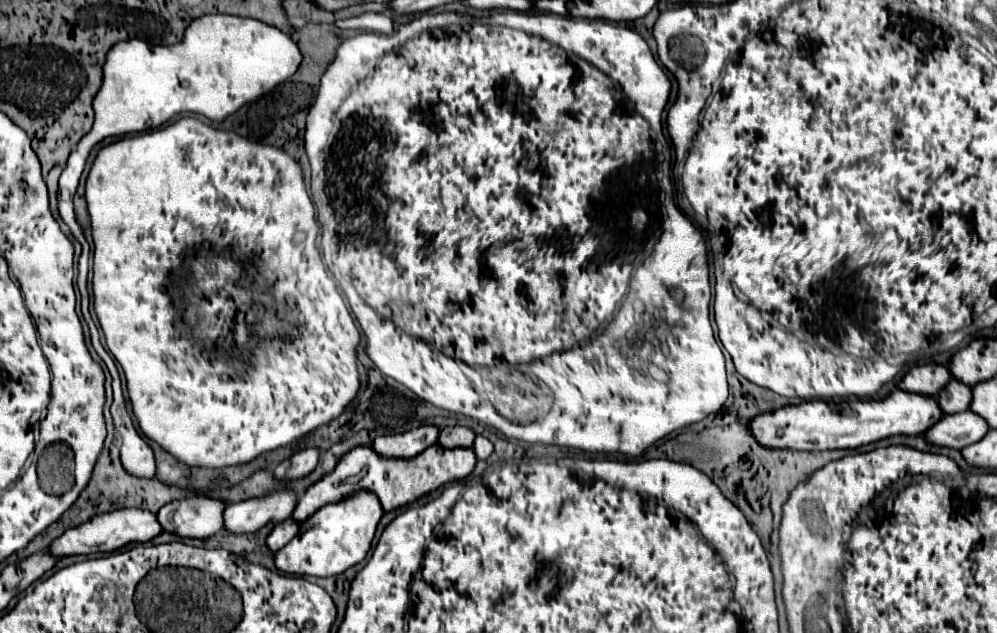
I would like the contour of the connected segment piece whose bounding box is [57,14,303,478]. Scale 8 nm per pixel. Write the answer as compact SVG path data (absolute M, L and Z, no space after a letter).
M205 14L201 18L195 18L183 34L183 40L173 46L153 46L139 38L117 42L111 46L111 50L105 56L103 64L103 80L101 88L93 98L93 112L95 122L89 134L81 138L77 148L71 152L69 162L59 178L59 192L57 192L57 208L61 220L69 226L71 234L77 238L77 242L83 246L83 252L79 257L79 274L77 274L77 286L81 292L81 306L83 306L83 318L89 324L91 332L91 344L99 358L107 364L111 376L113 376L113 406L111 416L115 424L115 432L121 440L121 464L127 474L133 474L135 478L153 478L155 476L155 458L149 444L137 434L131 416L123 402L121 392L121 380L117 366L113 358L107 354L107 350L99 342L99 332L92 320L89 306L90 296L87 289L89 273L89 257L91 247L81 226L75 220L73 214L73 194L77 190L81 172L85 168L89 150L101 142L105 136L119 136L119 134L131 134L131 132L145 132L151 128L157 128L171 120L177 114L203 114L209 120L221 122L229 114L237 112L245 102L251 102L259 98L261 94L267 94L273 90L279 82L285 82L289 76L293 76L301 64L303 56L297 48L297 44L283 34L279 28L269 26L265 22L253 20L253 18L239 18L239 16L225 16L225 14Z

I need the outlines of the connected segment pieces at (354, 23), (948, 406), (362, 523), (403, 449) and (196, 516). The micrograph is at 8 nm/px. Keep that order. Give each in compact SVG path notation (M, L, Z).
M369 12L357 18L347 18L347 20L339 20L337 26L345 28L345 30L371 30L371 32L379 32L379 34L391 34L393 32L393 16L387 14L379 14L379 12Z
M951 380L937 396L937 404L943 414L965 412L969 408L969 386L961 386L961 382Z
M365 490L361 494L353 494L353 498L345 498L345 502L323 506L299 526L297 536L289 544L275 552L275 566L287 574L317 578L337 576L367 556L381 516L383 510L377 496Z
M421 426L405 434L375 438L371 448L383 458L413 458L415 454L421 454L425 448L433 446L437 442L437 434L439 430L435 426Z
M191 496L165 504L157 512L157 522L165 532L183 538L209 538L221 530L221 510L225 502L207 496Z

